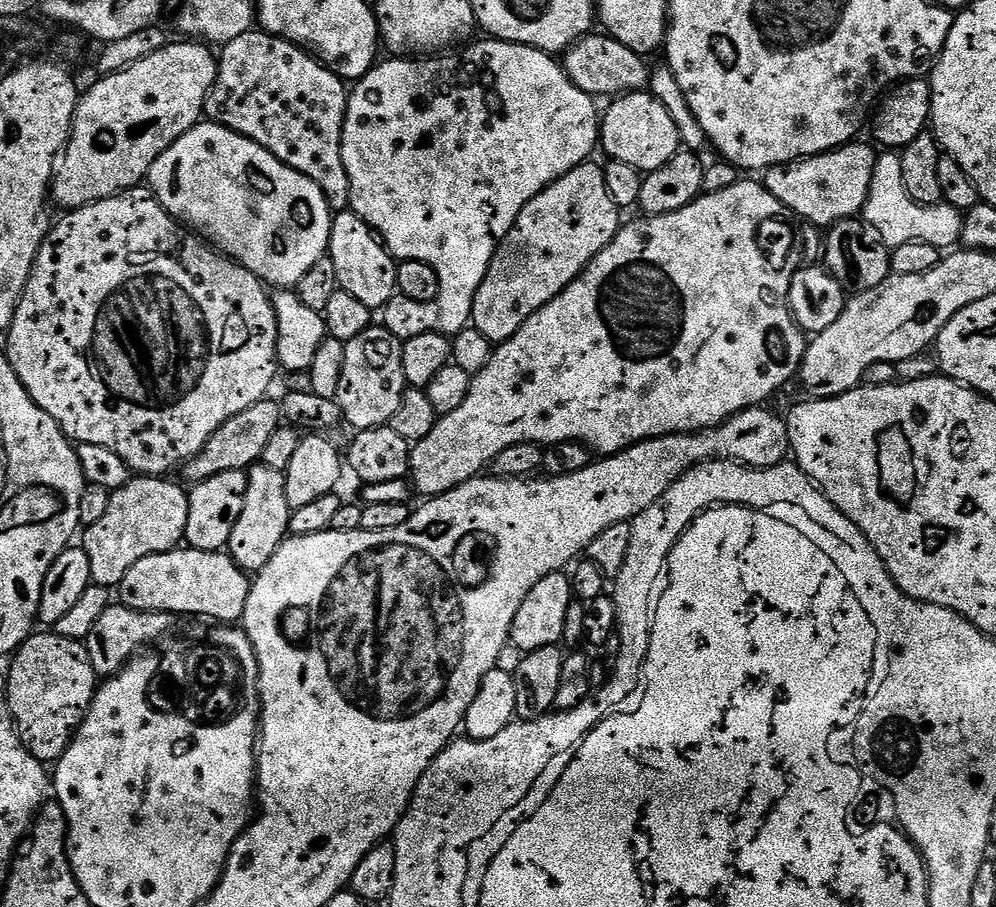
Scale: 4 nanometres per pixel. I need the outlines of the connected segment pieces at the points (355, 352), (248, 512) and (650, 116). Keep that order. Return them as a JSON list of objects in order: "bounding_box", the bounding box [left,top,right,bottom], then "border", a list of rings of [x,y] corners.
[{"bounding_box":[336,326,405,430],"border":[[[369,326],[358,334],[358,338],[347,341],[343,345],[344,360],[340,366],[340,376],[337,382],[336,404],[340,407],[340,414],[345,425],[349,424],[352,430],[365,428],[383,428],[391,421],[394,410],[405,390],[404,372],[400,366],[400,348],[397,341],[382,326]]]},{"bounding_box":[227,467,289,574],"border":[[[253,467],[244,499],[244,509],[230,534],[227,546],[227,551],[240,569],[248,574],[255,574],[266,566],[266,562],[270,562],[277,546],[289,535],[289,515],[283,475],[272,468]]]},{"bounding_box":[598,91,681,174],"border":[[[651,91],[629,92],[609,104],[612,105],[608,113],[603,113],[598,129],[598,140],[608,160],[626,162],[626,166],[634,166],[641,174],[647,174],[666,166],[666,162],[670,162],[670,158],[681,151],[678,126],[674,126],[674,118],[666,114],[666,106],[662,106],[662,102],[658,102]]]}]

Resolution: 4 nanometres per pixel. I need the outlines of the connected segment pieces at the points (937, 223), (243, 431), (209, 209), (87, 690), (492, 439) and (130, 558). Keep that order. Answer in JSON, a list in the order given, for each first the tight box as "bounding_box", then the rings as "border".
[{"bounding_box":[862,150,964,250],"border":[[[888,150],[877,155],[862,219],[880,235],[889,250],[906,246],[906,242],[926,242],[926,246],[952,250],[960,244],[964,213],[943,202],[927,206],[914,202],[914,198],[910,198],[906,190],[906,182],[902,182],[902,162],[899,155]]]},{"bounding_box":[182,398,281,482],"border":[[[267,398],[260,400],[254,406],[242,410],[242,414],[234,414],[234,418],[218,426],[216,432],[203,442],[196,455],[183,465],[182,473],[191,482],[199,482],[214,474],[251,469],[260,460],[266,442],[281,424],[279,403],[273,403]]]},{"bounding_box":[146,122,334,289],"border":[[[201,122],[193,126],[186,134],[182,134],[182,138],[175,140],[152,163],[152,169],[148,171],[146,177],[146,184],[159,204],[174,219],[179,220],[185,228],[191,230],[201,240],[215,248],[217,252],[227,256],[230,260],[235,260],[237,264],[242,265],[250,274],[257,276],[260,279],[260,283],[265,286],[273,284],[276,288],[295,289],[296,283],[303,278],[306,270],[310,270],[310,266],[314,266],[314,262],[325,259],[328,250],[328,230],[332,227],[332,217],[334,215],[328,197],[325,196],[322,189],[315,182],[303,176],[302,173],[295,172],[293,168],[286,166],[278,158],[274,158],[266,149],[255,144],[250,138],[240,136],[238,133],[229,130],[226,126],[211,122]]]},{"bounding_box":[6,634,98,762],"border":[[[33,634],[16,649],[10,663],[12,663],[12,669],[6,673],[8,705],[18,725],[24,747],[35,760],[55,762],[72,743],[76,729],[83,724],[84,715],[88,713],[92,697],[96,694],[98,677],[94,666],[90,666],[88,651],[84,649],[83,643],[79,640],[62,638],[55,634],[49,634],[49,636]]]},{"bounding_box":[408,178,806,498],"border":[[[740,178],[734,186],[726,186],[726,190],[704,192],[694,202],[682,206],[682,210],[674,210],[661,216],[644,216],[633,224],[625,223],[616,237],[585,266],[577,280],[570,282],[566,290],[562,290],[546,306],[539,308],[511,338],[493,351],[484,368],[471,377],[468,393],[458,410],[439,417],[434,430],[430,430],[426,438],[411,445],[408,458],[411,487],[419,495],[421,492],[424,498],[441,496],[443,492],[457,488],[467,480],[477,479],[499,452],[515,444],[551,446],[574,442],[585,444],[601,457],[613,456],[643,440],[715,428],[731,416],[768,402],[764,400],[770,399],[791,376],[793,379],[797,375],[806,347],[805,333],[801,332],[788,310],[790,282],[798,267],[798,261],[792,257],[792,251],[796,248],[796,232],[792,228],[782,229],[780,237],[769,246],[768,256],[760,245],[760,227],[767,220],[780,220],[783,216],[786,216],[786,209],[782,202],[778,202],[778,198],[774,198],[774,194],[770,194],[770,190],[759,179]]]},{"bounding_box":[82,474,188,589],"border":[[[147,474],[137,475],[129,478],[126,486],[122,486],[108,497],[106,514],[98,518],[98,522],[87,525],[82,532],[82,547],[90,558],[90,574],[92,584],[106,588],[115,589],[121,582],[123,576],[139,559],[156,552],[168,552],[175,549],[181,543],[186,518],[188,517],[188,492],[180,489],[176,484],[167,484],[167,479]]]}]

